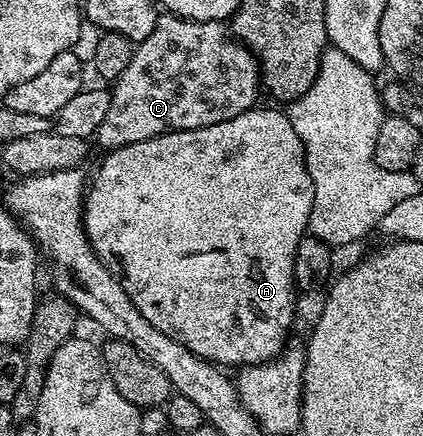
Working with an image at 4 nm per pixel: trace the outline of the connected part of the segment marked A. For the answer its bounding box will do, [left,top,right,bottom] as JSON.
[83,108,315,368]

